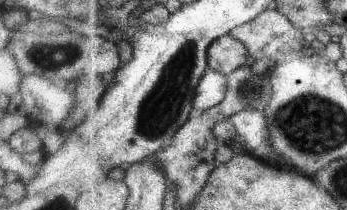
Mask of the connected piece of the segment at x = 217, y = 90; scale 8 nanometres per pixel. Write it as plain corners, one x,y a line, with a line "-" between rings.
208,67
206,74
202,76
198,84
191,117
201,116
206,110
217,106
226,97
228,91
227,77
228,75

